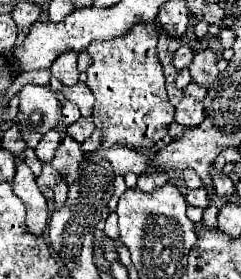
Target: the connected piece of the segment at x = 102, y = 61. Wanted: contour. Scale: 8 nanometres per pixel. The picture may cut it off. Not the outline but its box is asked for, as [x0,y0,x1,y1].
[86,21,174,149]

